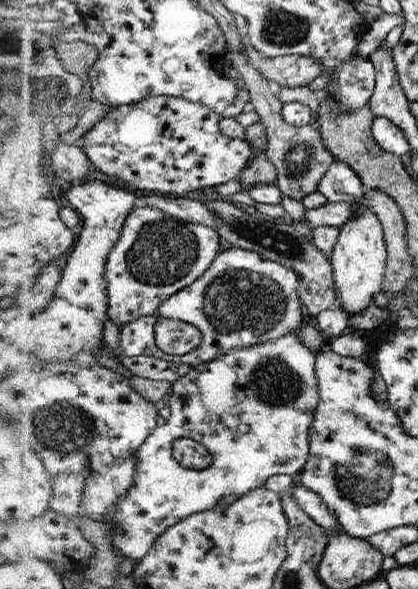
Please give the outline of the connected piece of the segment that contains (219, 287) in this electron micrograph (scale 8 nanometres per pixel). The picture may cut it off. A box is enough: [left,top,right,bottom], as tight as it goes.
[121,246,304,366]

